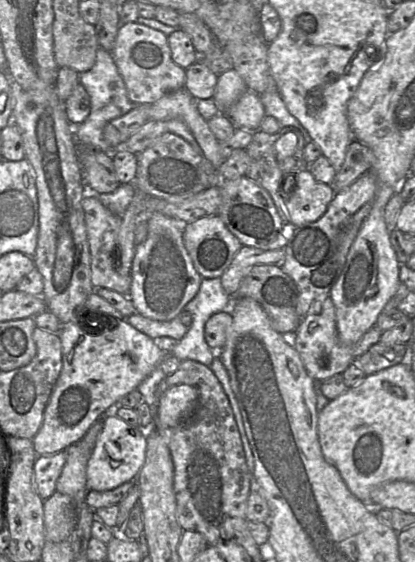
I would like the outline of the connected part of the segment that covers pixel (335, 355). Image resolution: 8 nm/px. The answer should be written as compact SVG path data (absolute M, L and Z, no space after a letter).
M330 296L315 300L308 313L302 318L295 331L294 347L298 351L304 367L315 381L325 380L345 371L359 356L380 341L382 331L374 326L355 344L347 345L340 341L336 327L335 305Z

